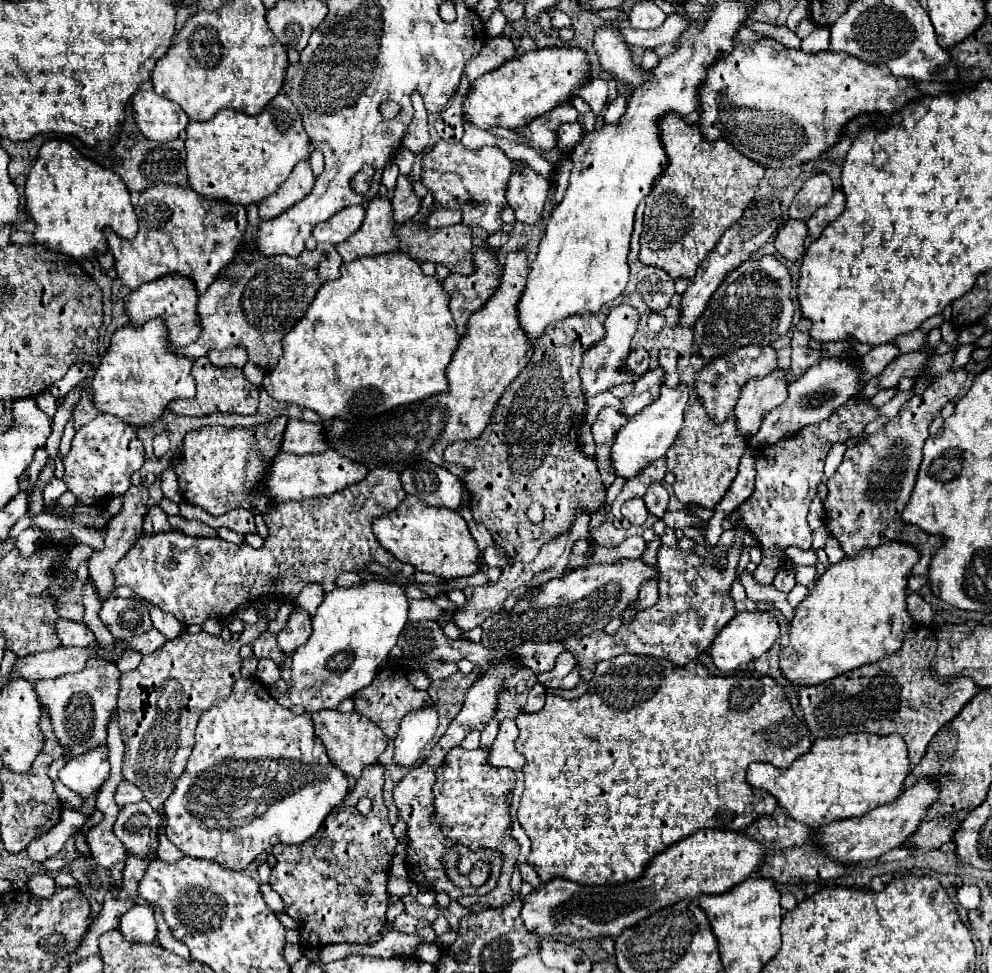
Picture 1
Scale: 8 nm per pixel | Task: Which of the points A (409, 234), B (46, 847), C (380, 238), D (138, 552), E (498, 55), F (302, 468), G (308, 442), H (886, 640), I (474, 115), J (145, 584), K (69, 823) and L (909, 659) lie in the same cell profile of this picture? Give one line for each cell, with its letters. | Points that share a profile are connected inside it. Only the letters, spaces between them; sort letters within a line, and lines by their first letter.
A
B K
C
D J
E
F
G
H
I
L

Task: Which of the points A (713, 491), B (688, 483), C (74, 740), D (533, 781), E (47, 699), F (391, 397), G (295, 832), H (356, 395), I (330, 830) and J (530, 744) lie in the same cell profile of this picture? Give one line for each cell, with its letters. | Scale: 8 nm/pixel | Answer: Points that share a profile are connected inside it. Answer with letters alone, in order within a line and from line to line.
A B
C E
D J
F H
G
I

